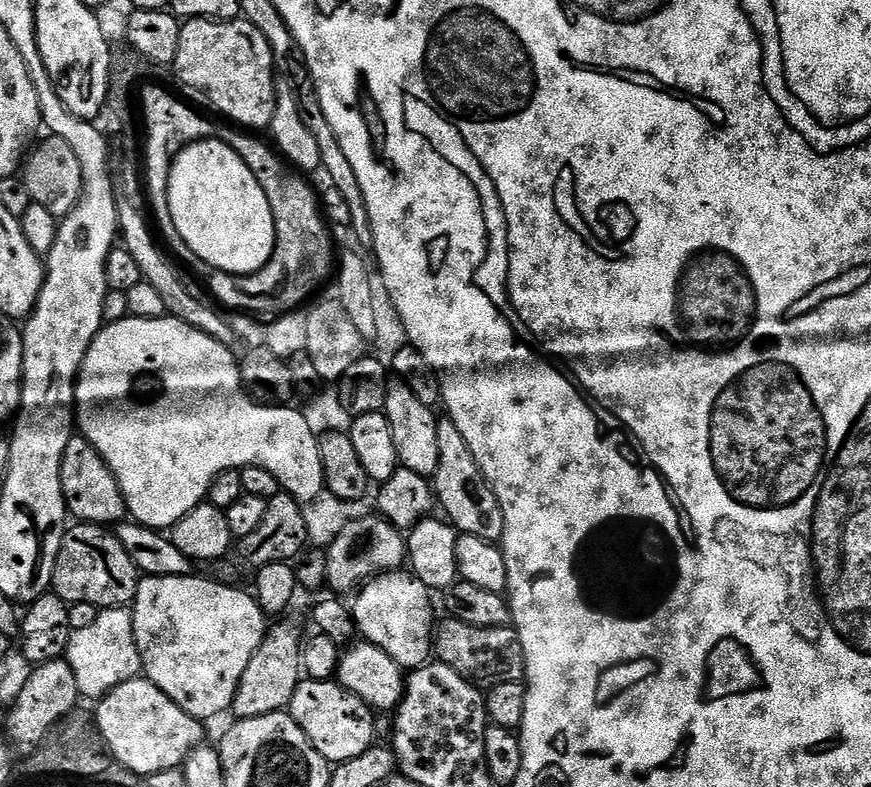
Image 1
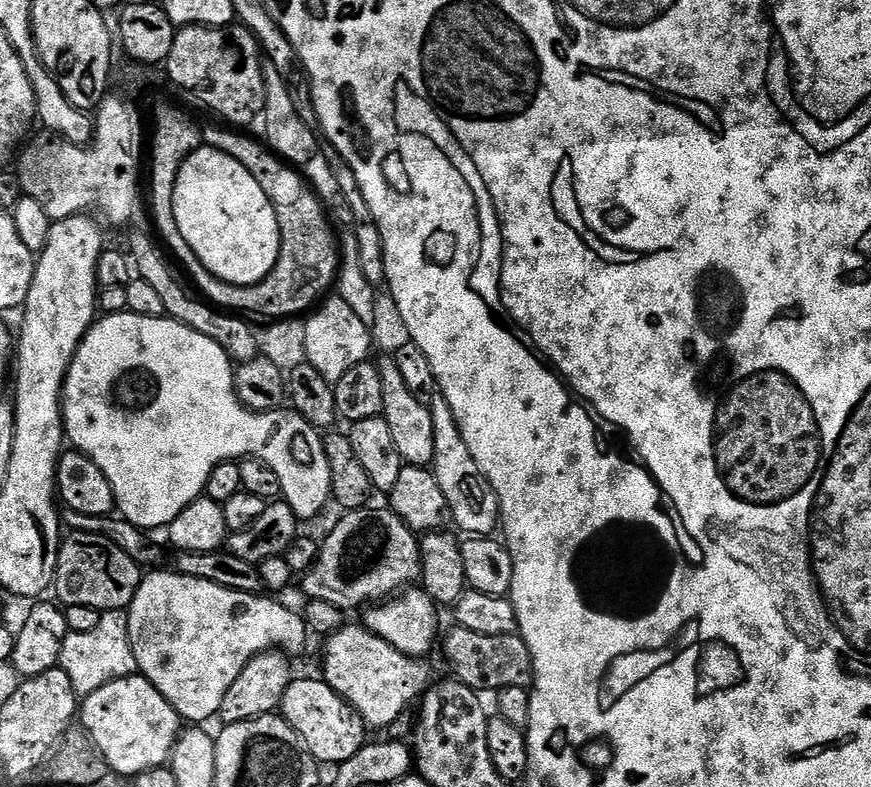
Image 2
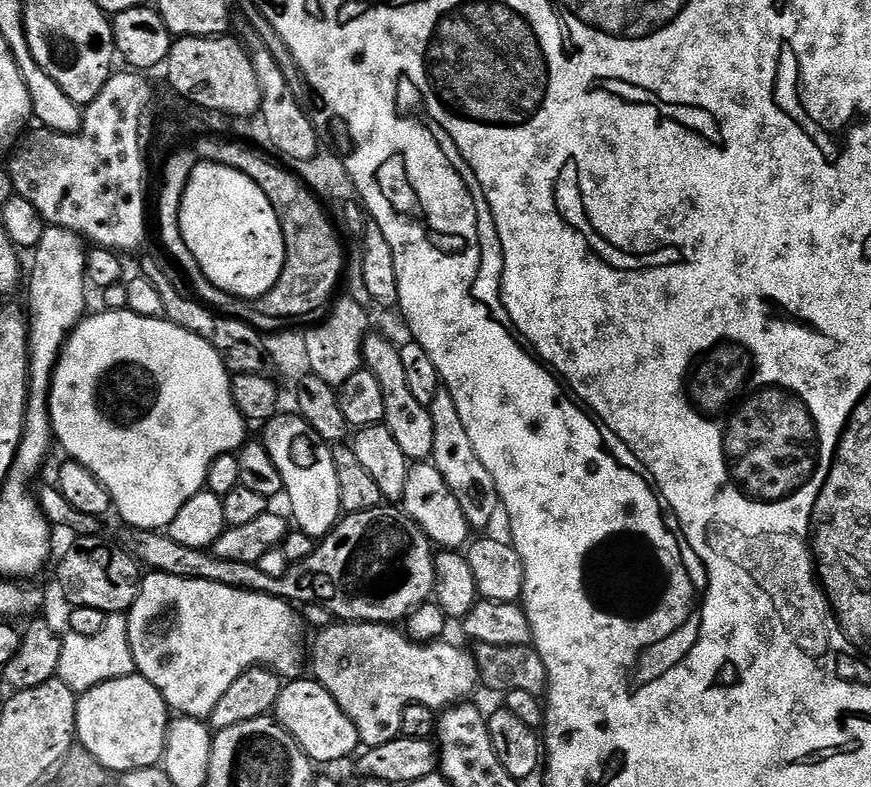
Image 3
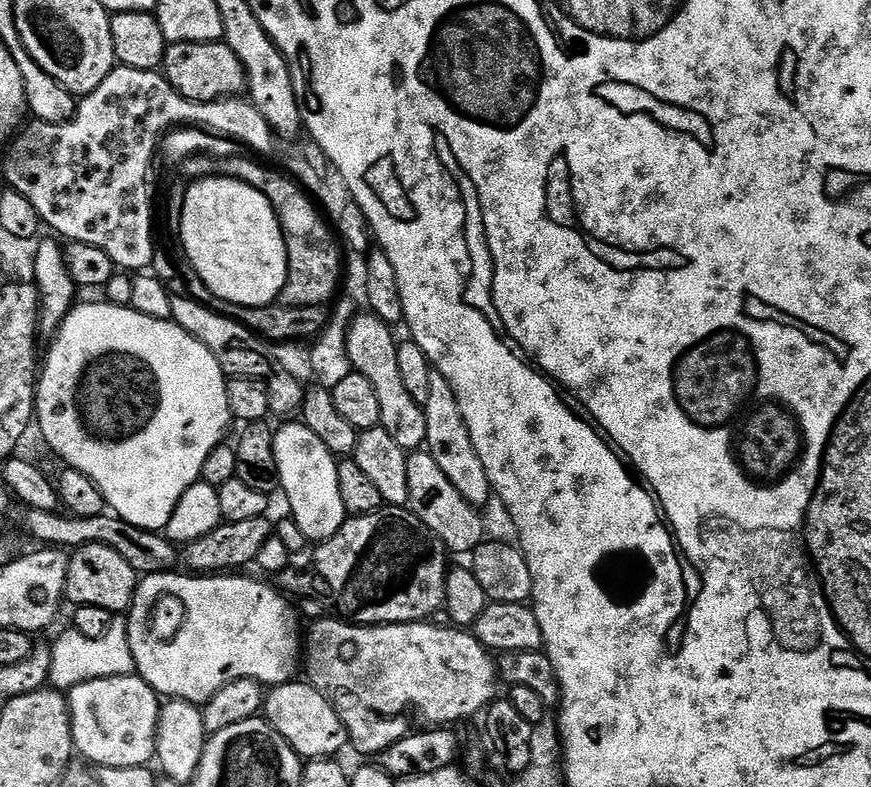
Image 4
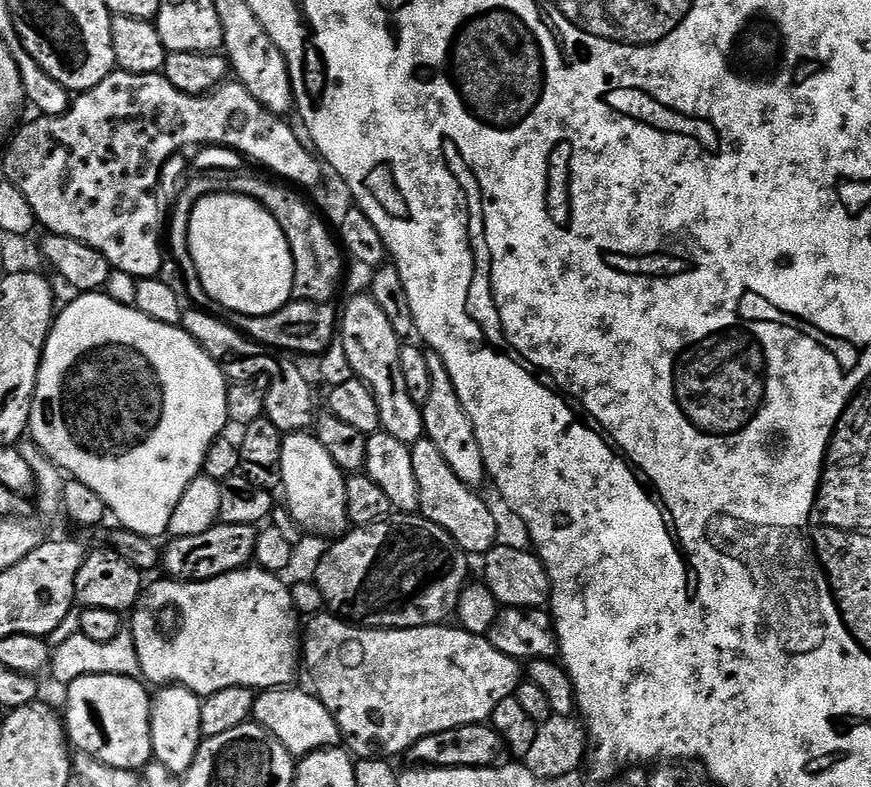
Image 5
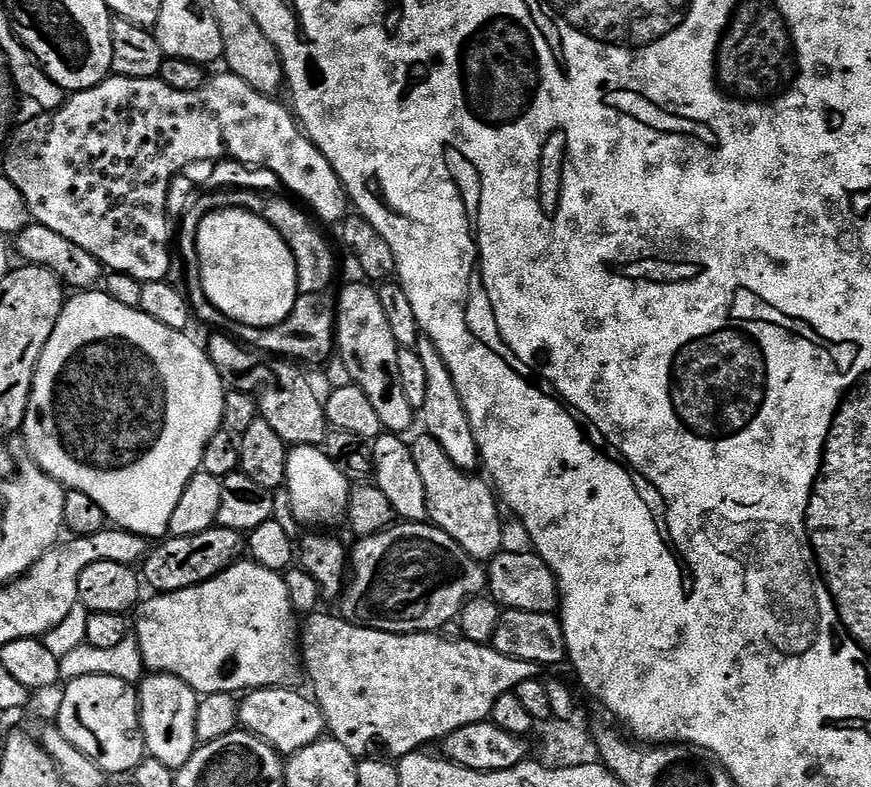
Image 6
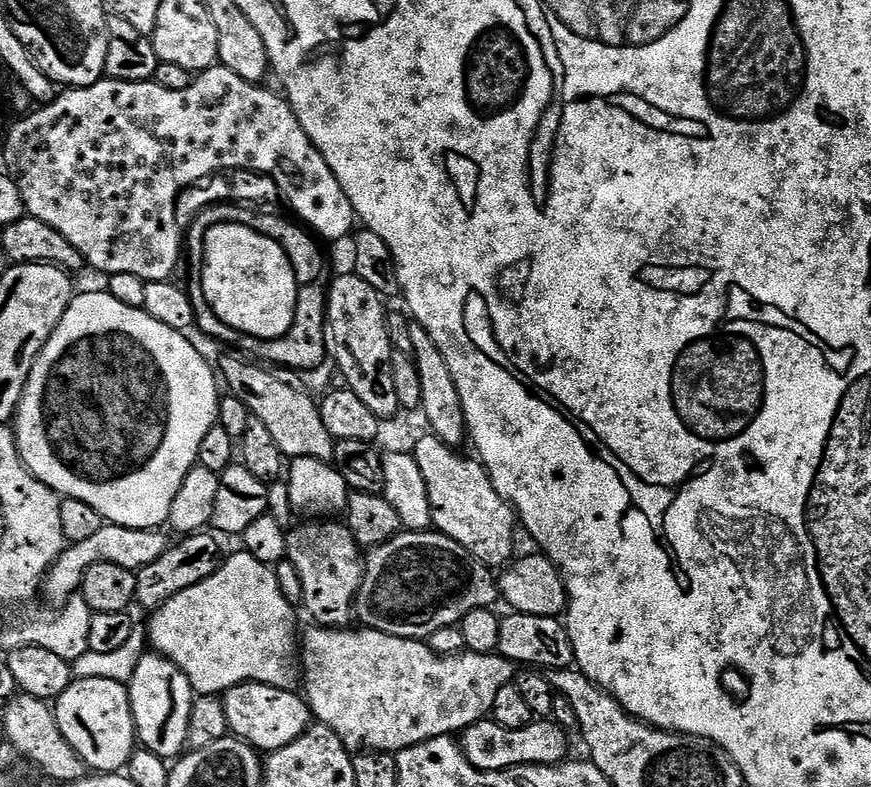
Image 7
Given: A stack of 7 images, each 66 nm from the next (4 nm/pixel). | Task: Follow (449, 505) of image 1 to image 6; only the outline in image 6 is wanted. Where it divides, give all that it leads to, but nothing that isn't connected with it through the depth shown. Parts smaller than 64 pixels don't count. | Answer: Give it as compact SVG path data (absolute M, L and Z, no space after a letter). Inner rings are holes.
M421 335L414 350L422 358L422 366L426 366L426 402L422 409L423 431L427 435L433 436L438 442L438 446L442 446L442 450L446 450L446 458L450 458L450 462L454 462L454 466L458 466L464 472L475 473L482 464L480 447L472 433L470 418L462 406L458 386L454 386L454 378L442 358L442 354L438 354L438 350L429 336Z

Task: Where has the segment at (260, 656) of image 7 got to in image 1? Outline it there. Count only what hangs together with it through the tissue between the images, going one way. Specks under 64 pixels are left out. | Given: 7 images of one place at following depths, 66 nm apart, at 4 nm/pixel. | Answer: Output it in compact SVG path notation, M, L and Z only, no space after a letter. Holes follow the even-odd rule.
M199 574L144 576L136 588L136 598L131 609L143 675L179 708L186 710L186 714L201 722L215 713L231 709L242 676L270 628L255 595L251 591L240 590L236 586L218 584L211 578L203 580Z

